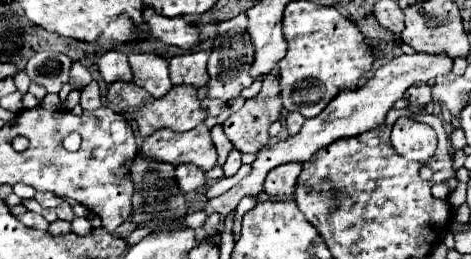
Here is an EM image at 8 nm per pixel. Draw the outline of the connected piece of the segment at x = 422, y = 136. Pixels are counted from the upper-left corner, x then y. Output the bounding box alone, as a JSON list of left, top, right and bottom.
[391,118,437,162]

